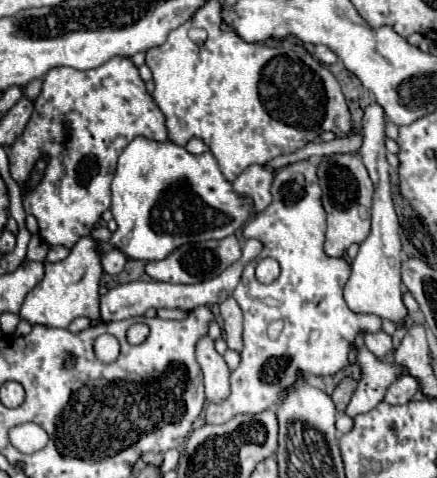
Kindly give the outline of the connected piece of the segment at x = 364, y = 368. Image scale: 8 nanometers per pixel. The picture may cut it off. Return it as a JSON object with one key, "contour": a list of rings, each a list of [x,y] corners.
{"contour":[[[365,346],[357,348],[357,362],[361,366],[361,380],[345,410],[345,414],[349,416],[365,414],[375,408],[385,398],[385,392],[393,384],[393,380],[405,374],[405,368],[393,362],[379,360]]]}

